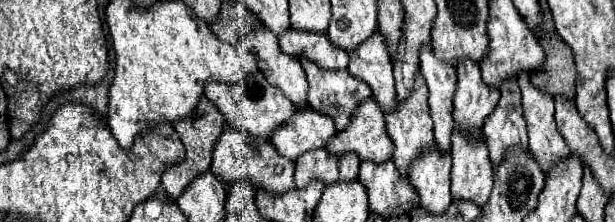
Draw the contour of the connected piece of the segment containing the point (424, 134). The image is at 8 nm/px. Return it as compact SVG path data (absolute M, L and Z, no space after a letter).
M417 70L417 74L415 74L415 86L413 86L411 94L401 102L395 100L395 110L387 112L385 120L387 120L387 134L391 136L391 140L395 144L395 154L393 154L395 166L403 174L407 174L409 164L417 158L417 154L423 148L427 148L435 142L435 138L433 138L433 120L429 116L429 104L427 104L427 84L425 84L425 78L423 78L421 70Z

